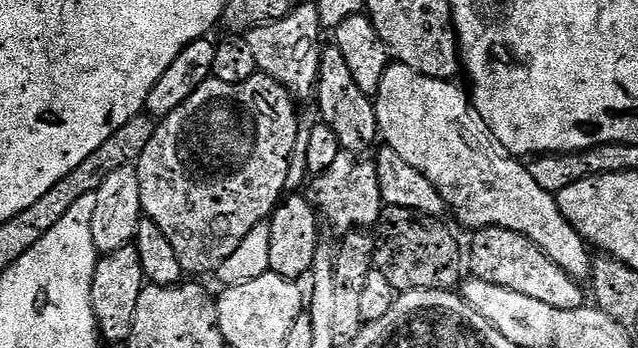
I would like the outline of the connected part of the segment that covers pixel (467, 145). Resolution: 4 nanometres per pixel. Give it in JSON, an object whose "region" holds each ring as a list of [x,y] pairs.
{"region":[[[391,63],[380,82],[377,96],[373,97],[381,139],[389,148],[396,150],[396,154],[400,154],[408,166],[416,166],[416,170],[420,170],[420,174],[432,182],[443,196],[447,209],[451,213],[454,211],[455,218],[464,227],[469,230],[503,228],[522,232],[573,280],[589,281],[590,271],[594,268],[594,260],[590,256],[591,245],[570,225],[568,218],[564,218],[555,193],[542,189],[536,183],[536,178],[532,178],[529,167],[498,145],[490,133],[490,127],[474,108],[467,89],[465,92],[456,85],[448,80],[428,78],[403,64]]]}

